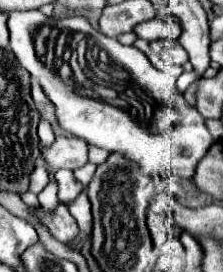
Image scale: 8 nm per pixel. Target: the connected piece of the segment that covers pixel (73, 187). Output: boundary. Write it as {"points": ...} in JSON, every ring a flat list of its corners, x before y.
{"points":[[69,169,55,171,55,179,57,179,57,185,59,185,59,199,61,201,73,201,85,189,85,185,81,185,75,179,73,171,69,171]]}

